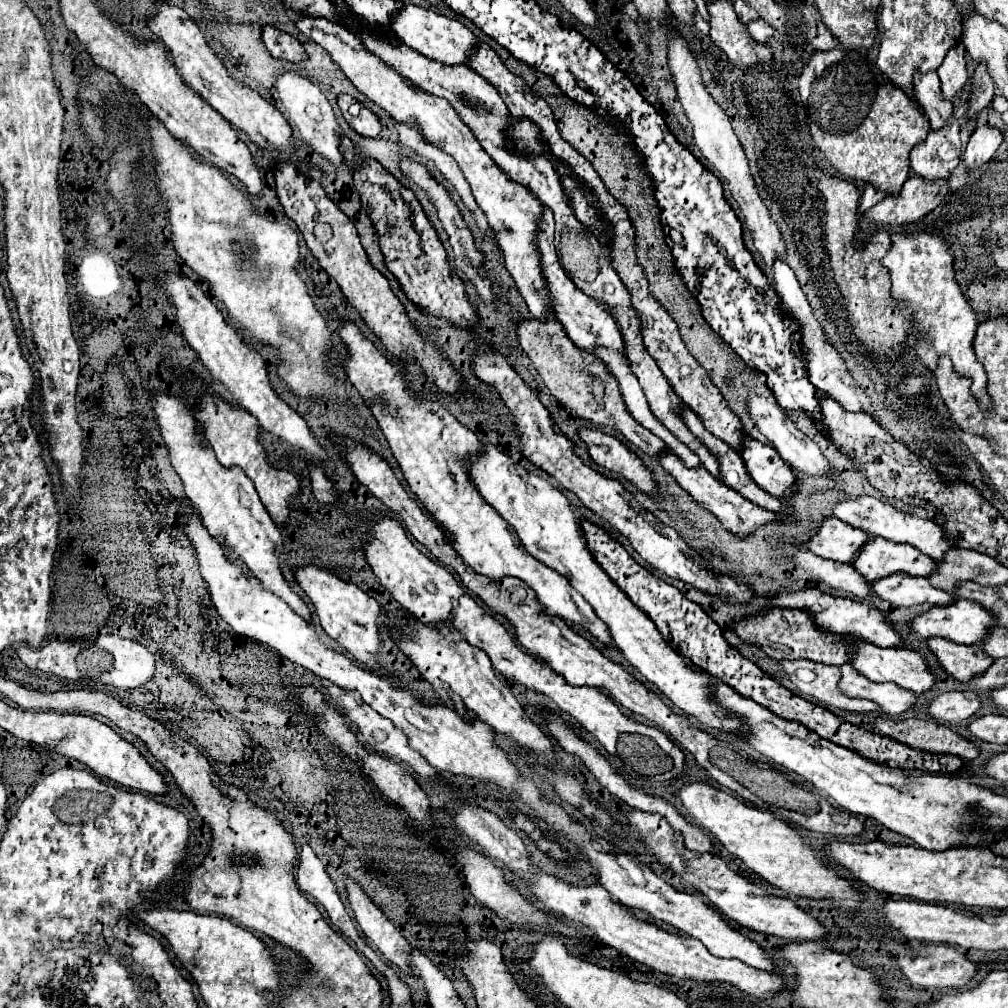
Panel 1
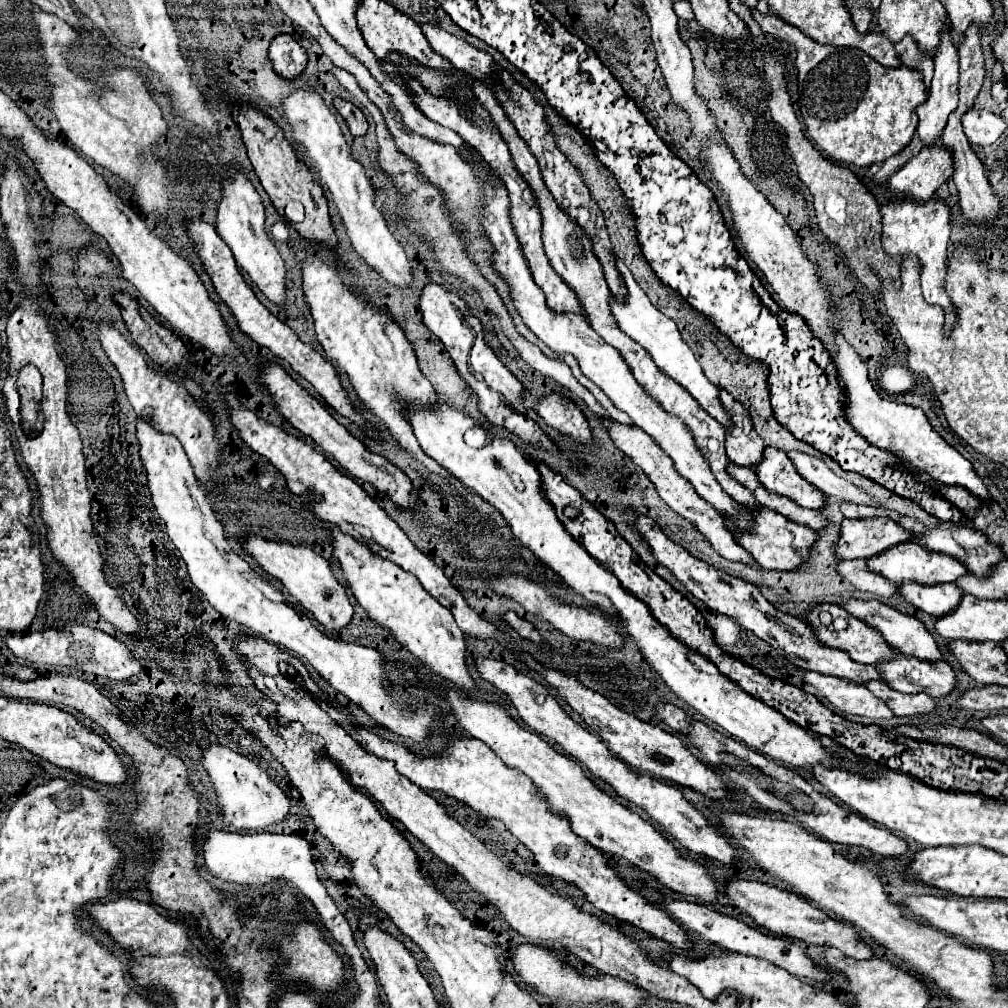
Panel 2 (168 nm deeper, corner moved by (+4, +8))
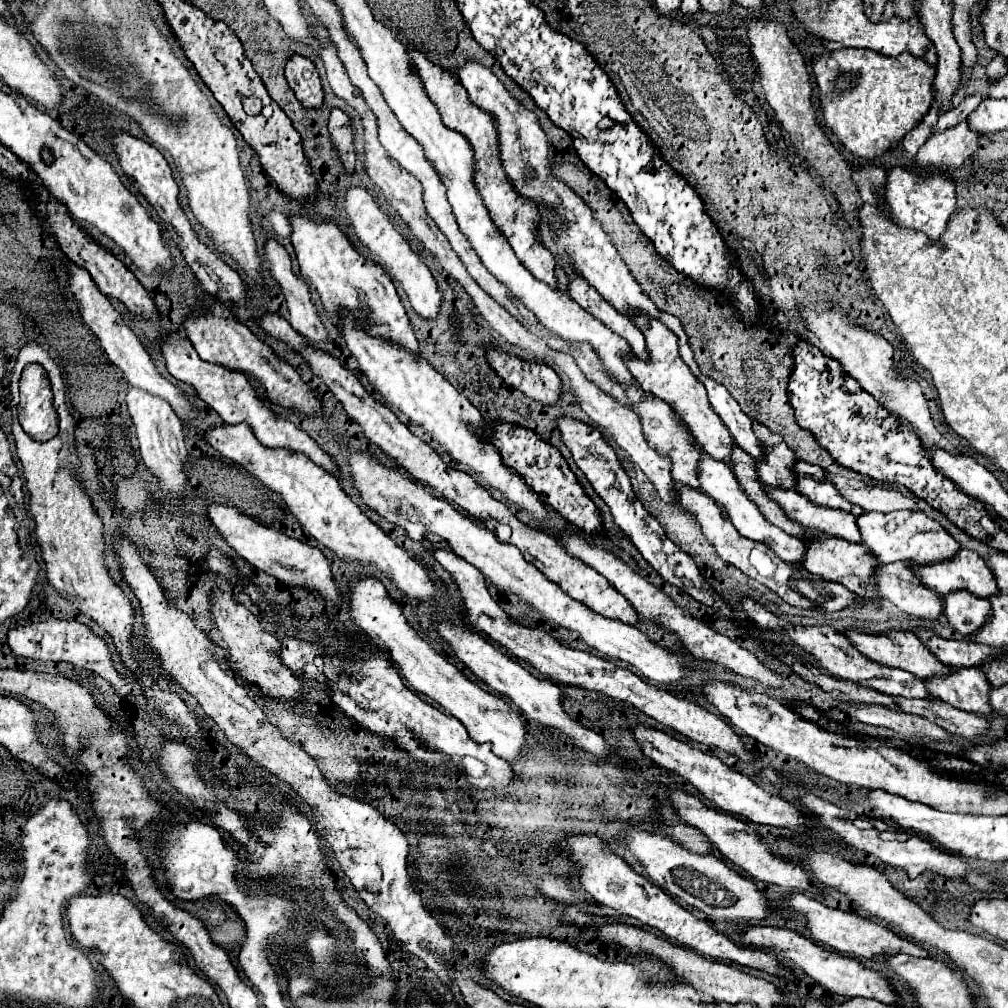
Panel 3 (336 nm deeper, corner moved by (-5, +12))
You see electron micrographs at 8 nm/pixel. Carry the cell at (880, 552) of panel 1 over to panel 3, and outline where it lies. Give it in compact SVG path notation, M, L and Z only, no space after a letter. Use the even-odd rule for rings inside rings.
M962 548L956 558L938 562L936 566L910 566L924 580L924 586L944 596L956 590L968 590L978 598L1000 594L996 578L992 578L992 570L988 570L988 564L976 552L966 548Z

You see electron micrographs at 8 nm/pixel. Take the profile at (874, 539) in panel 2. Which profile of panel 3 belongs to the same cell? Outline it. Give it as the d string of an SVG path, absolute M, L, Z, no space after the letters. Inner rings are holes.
M902 510L902 512L864 512L858 518L858 528L862 534L862 544L870 548L870 552L884 564L890 562L914 562L920 566L928 566L934 562L946 562L956 556L960 544L942 528L940 522L928 518L920 510Z

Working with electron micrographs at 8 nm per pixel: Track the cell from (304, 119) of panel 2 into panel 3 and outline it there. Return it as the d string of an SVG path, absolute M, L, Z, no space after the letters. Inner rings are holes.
M350 188L346 194L346 212L352 220L356 236L364 242L364 246L370 250L372 256L380 258L376 262L382 264L382 268L390 274L390 278L402 284L414 312L424 320L434 320L440 314L440 304L442 304L442 294L438 292L436 280L430 274L428 266L412 252L410 244L402 238L402 234L392 226L388 216L376 206L372 196L364 188Z

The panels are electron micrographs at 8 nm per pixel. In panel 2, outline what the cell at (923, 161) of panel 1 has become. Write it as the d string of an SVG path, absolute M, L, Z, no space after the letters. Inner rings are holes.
M949 32L941 34L941 44L939 44L939 50L937 50L937 54L933 58L935 76L933 76L933 82L931 82L929 98L927 98L925 104L921 104L917 108L917 116L919 116L917 136L927 148L933 148L935 144L939 144L939 140L943 136L943 130L947 126L947 118L957 108L957 80L959 80L959 64L957 64L957 60L959 60L959 56L957 56L957 50L953 46L951 34Z

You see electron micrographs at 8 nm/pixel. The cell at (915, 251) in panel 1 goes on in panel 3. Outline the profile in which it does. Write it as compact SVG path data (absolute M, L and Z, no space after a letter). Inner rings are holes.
M894 166L888 176L886 202L896 224L926 232L932 240L938 240L946 230L948 218L956 210L954 180L946 174L920 174L920 172L908 172L902 166Z

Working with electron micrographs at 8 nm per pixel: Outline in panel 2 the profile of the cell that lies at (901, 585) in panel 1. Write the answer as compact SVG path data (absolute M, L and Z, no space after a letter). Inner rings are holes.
M907 582L899 586L899 596L907 604L913 604L915 608L921 608L923 612L939 618L949 614L959 604L963 592L957 588L957 584L917 586L917 582Z

